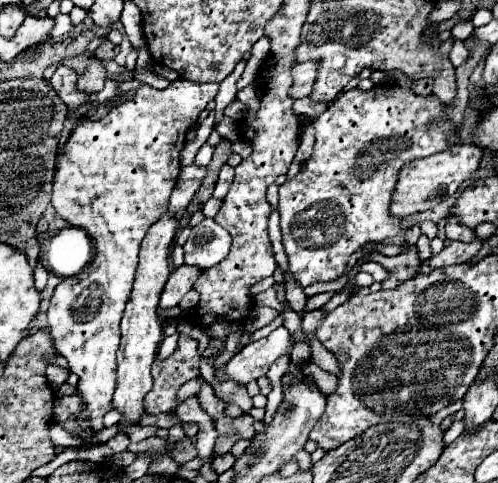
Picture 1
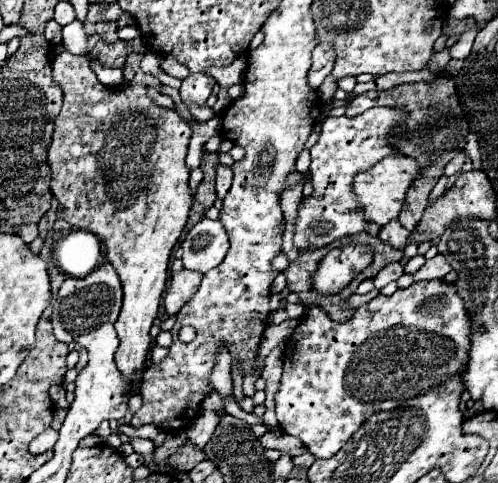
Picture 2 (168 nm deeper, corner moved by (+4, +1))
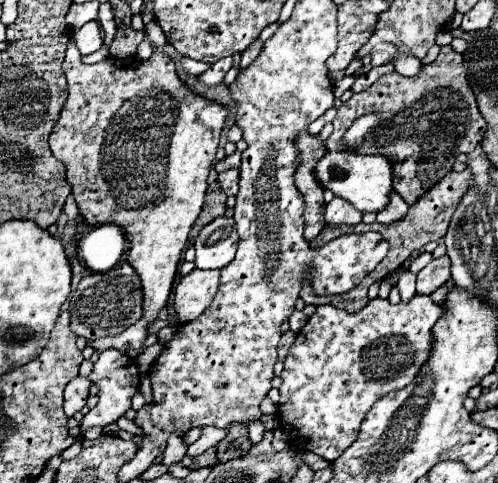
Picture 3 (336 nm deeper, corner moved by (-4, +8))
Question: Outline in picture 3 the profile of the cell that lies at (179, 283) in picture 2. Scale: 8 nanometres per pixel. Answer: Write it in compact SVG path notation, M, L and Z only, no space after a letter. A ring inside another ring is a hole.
M194 268L188 276L184 276L174 290L174 306L178 314L178 322L190 322L200 316L210 300L216 296L220 284L218 270L198 270Z

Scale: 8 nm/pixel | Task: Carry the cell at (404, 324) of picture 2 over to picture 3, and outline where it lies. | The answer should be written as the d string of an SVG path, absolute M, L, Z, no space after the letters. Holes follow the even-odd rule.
M414 296L408 304L406 302L400 302L400 304L390 304L388 300L382 300L382 298L376 298L376 300L370 300L360 312L346 312L342 308L336 308L336 306L318 306L316 314L308 318L306 326L300 330L300 334L296 336L296 342L292 344L286 360L284 360L284 370L282 370L282 386L280 386L280 402L278 402L278 414L281 427L288 432L289 438L293 442L299 442L304 444L304 452L314 452L318 454L320 458L332 462L336 460L358 436L360 432L360 422L362 418L366 416L366 412L372 408L372 404L386 396L388 392L394 392L394 390L400 390L404 388L406 384L410 384L414 380L414 376L418 374L420 366L426 362L428 358L428 352L430 352L430 346L432 346L432 326L436 324L436 320L444 314L444 308L440 304L434 304L430 300L430 296Z

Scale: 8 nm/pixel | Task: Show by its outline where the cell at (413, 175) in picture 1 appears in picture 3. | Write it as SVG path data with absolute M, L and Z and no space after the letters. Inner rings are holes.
M326 152L326 156L314 168L322 188L334 192L334 196L348 200L360 212L378 212L388 204L392 190L392 164L384 156L362 156L356 152Z

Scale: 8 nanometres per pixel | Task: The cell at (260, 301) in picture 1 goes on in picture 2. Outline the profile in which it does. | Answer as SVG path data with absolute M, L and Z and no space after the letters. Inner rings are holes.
M374 288L372 291L368 292L367 294L364 295L359 295L357 293L354 293L350 295L346 303L351 307L351 308L358 308L368 302L370 302L376 295L379 294L379 290L377 288Z

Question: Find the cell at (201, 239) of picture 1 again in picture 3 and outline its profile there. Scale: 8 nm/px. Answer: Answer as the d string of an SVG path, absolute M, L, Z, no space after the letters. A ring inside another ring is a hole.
M220 216L202 228L196 242L196 268L222 270L234 260L238 248L236 222L228 216Z

